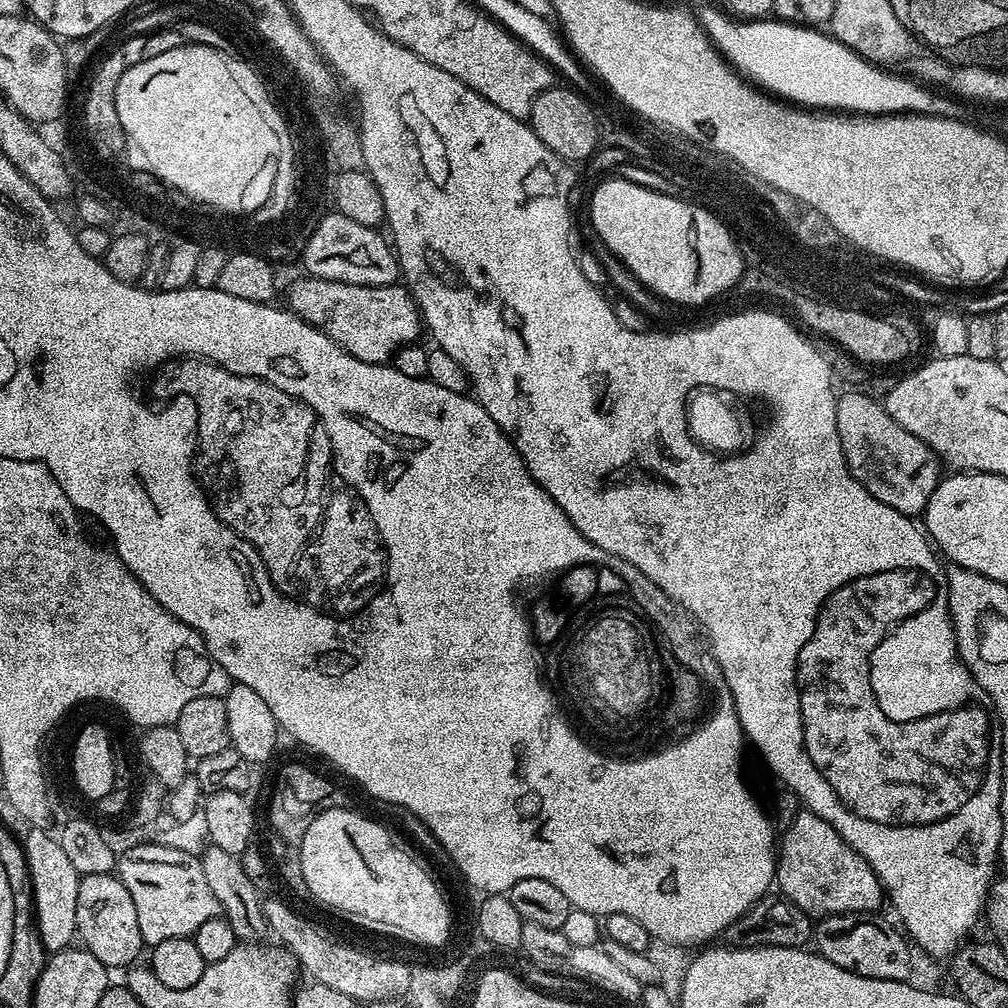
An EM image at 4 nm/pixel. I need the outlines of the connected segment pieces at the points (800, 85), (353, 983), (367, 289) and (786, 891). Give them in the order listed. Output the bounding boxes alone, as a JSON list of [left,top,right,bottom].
[[700,7,957,118],[263,898,411,1003],[287,275,421,364],[775,810,882,918]]

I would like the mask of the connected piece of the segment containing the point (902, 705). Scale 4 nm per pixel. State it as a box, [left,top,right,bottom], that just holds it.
[874,598,974,720]

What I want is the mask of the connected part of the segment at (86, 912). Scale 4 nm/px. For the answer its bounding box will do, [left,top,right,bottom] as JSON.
[76,875,146,970]

